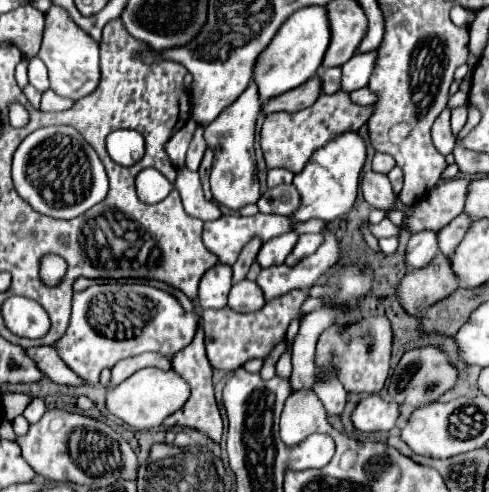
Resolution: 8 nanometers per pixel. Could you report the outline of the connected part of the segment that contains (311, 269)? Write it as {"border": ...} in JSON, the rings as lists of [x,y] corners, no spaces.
{"border":[[[323,226],[323,244],[319,250],[293,268],[281,264],[281,266],[269,266],[263,268],[257,276],[257,284],[261,286],[267,300],[273,300],[275,296],[287,294],[293,288],[311,288],[325,272],[335,268],[339,264],[339,240],[335,232],[329,226]]]}

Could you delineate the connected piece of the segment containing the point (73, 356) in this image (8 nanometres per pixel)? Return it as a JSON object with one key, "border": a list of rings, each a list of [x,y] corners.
{"border":[[[95,284],[83,292],[73,294],[73,312],[71,322],[65,336],[55,344],[59,356],[65,364],[83,378],[89,386],[99,384],[99,376],[103,368],[113,368],[119,360],[143,354],[143,352],[159,352],[163,356],[173,356],[183,350],[195,336],[199,316],[195,312],[185,312],[181,304],[163,290],[157,290],[147,284]]]}

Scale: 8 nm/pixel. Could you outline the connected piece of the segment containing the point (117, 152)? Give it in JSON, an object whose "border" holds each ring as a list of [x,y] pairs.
{"border":[[[117,130],[107,136],[107,152],[121,166],[133,166],[145,154],[145,140],[136,130]]]}

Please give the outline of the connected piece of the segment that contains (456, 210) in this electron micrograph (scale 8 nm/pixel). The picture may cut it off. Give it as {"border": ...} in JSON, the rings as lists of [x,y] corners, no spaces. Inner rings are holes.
{"border":[[[451,178],[441,182],[419,200],[413,216],[405,218],[403,224],[407,224],[413,232],[425,228],[439,230],[447,226],[455,216],[463,212],[463,204],[467,198],[467,184],[471,184],[469,178]]]}

